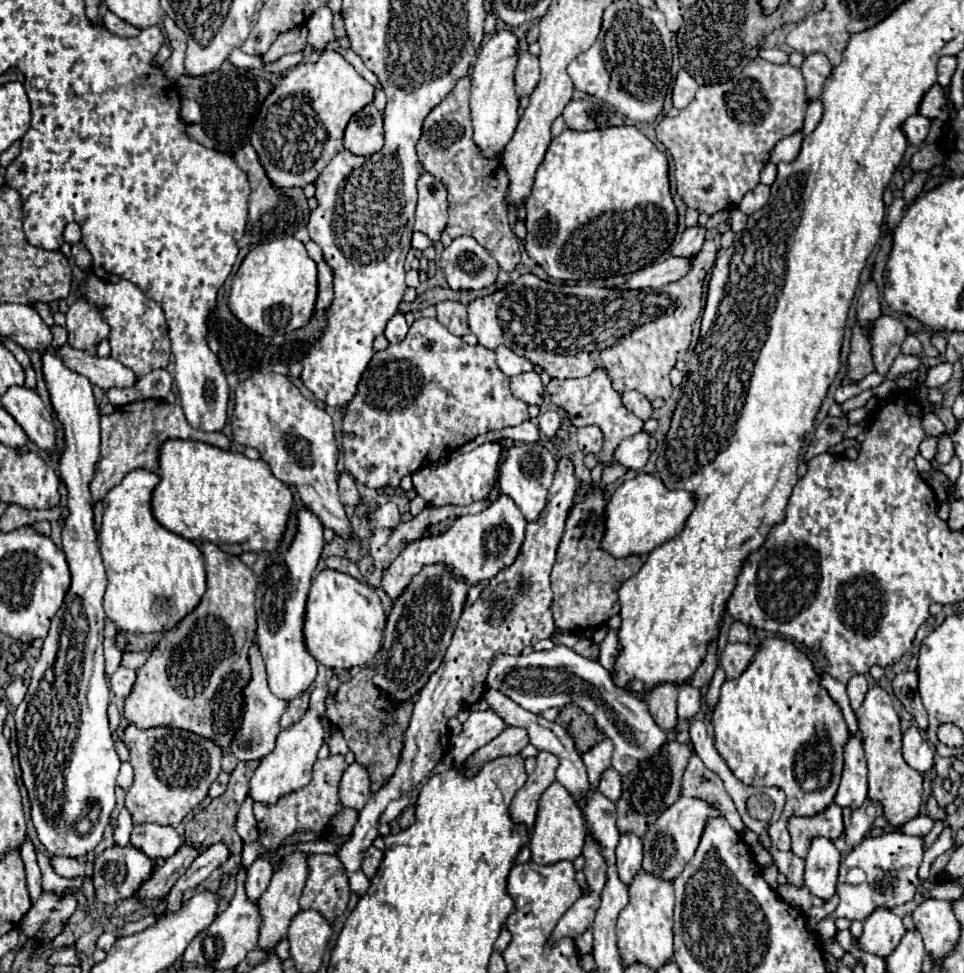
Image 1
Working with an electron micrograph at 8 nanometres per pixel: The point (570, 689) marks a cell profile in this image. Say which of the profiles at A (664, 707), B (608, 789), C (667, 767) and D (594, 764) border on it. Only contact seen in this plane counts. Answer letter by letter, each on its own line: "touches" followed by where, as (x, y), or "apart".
A: touches (653, 718)
B: touches (616, 770)
C: touches (643, 760)
D: touches (612, 749)

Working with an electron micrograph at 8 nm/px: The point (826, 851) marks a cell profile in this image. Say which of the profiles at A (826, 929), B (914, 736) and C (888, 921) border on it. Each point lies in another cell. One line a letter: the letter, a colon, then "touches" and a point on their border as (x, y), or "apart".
A: touches (837, 875)
B: apart
C: apart

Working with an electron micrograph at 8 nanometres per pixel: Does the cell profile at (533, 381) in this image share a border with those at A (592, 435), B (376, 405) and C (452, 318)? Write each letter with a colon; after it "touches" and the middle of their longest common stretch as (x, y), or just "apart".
A: apart
B: touches (514, 395)
C: apart

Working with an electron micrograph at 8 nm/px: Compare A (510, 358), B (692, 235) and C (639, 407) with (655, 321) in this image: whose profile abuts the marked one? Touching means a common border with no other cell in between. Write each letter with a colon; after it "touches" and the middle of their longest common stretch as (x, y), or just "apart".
A: touches (518, 355)
B: touches (699, 250)
C: touches (639, 393)

